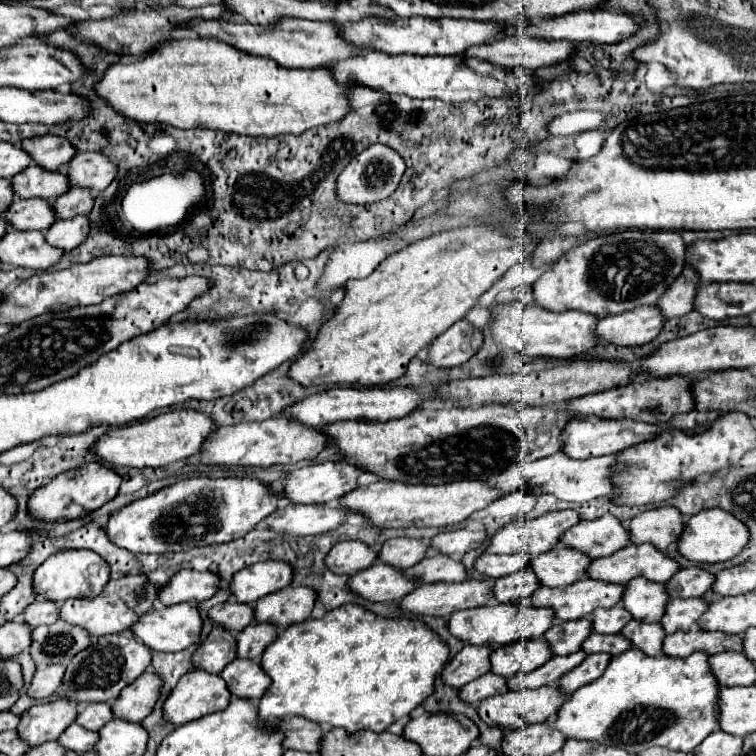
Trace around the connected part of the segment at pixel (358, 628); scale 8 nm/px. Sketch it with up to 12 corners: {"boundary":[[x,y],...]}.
{"boundary":[[345,604],[265,648],[261,720],[383,732],[447,644]]}

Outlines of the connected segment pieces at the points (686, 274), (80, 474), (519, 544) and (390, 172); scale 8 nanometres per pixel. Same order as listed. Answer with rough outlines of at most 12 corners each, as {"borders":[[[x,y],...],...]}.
{"borders":[[[685,266],[659,298],[665,318],[693,310],[699,288],[697,270]],[[99,462],[37,488],[27,512],[75,520],[113,500],[121,476]],[[575,510],[515,520],[499,528],[487,554],[551,550],[579,522]],[[371,144],[337,176],[337,198],[371,204],[391,196],[403,158]]]}

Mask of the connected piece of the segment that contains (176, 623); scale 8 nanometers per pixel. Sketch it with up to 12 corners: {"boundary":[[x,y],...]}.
{"boundary":[[191,604],[149,610],[131,630],[151,650],[179,652],[199,642]]}

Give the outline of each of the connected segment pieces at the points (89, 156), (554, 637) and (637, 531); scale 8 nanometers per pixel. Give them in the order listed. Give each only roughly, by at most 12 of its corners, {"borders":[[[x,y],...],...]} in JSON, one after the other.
{"borders":[[[101,152],[67,162],[69,186],[103,192],[117,166]],[[587,618],[555,622],[545,634],[553,656],[581,650]],[[661,506],[629,524],[633,544],[665,550],[683,532],[681,512]]]}

